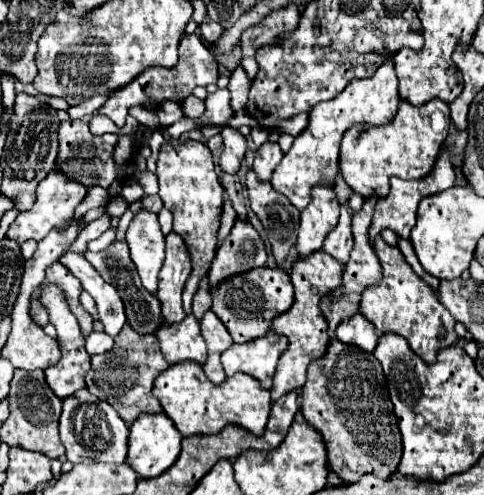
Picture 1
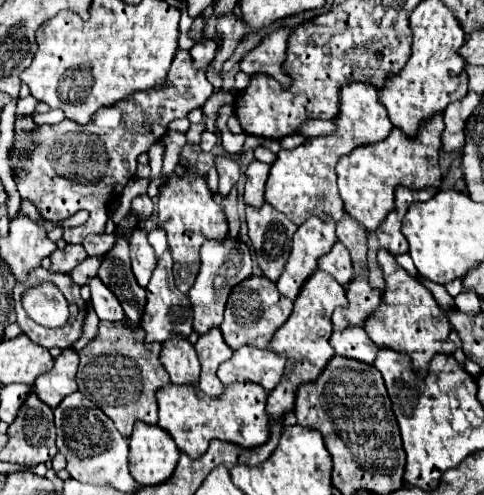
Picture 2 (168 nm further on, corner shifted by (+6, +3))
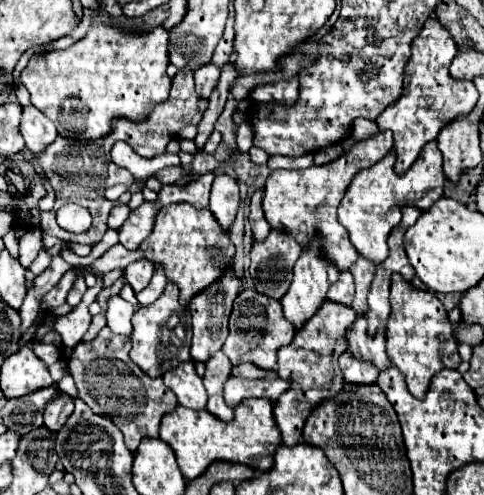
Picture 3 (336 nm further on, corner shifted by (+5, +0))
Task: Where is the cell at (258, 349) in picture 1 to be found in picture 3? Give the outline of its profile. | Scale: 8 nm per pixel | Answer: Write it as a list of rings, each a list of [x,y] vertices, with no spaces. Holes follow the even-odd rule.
[[[242,363],[234,367],[226,379],[224,399],[230,407],[236,407],[248,397],[266,397],[270,401],[276,401],[288,387],[290,381],[280,379],[276,371],[266,371],[258,369],[256,365]]]

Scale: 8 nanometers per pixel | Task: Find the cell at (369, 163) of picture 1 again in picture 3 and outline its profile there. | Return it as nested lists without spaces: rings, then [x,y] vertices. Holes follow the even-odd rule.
[[[430,141],[422,155],[412,163],[412,167],[398,175],[394,171],[396,153],[394,149],[378,163],[368,169],[362,169],[350,181],[346,195],[338,207],[338,221],[348,229],[350,241],[360,255],[374,263],[382,263],[388,257],[386,239],[400,223],[400,207],[404,205],[418,205],[422,199],[422,211],[426,211],[434,201],[444,195],[444,173],[442,173],[442,153],[438,153],[436,141]]]

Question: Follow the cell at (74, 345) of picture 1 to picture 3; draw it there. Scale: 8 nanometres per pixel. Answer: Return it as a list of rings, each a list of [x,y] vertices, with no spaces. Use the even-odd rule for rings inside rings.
[[[58,393],[58,397],[54,397],[54,401],[46,403],[46,409],[44,409],[44,425],[50,429],[50,431],[58,431],[64,423],[66,423],[66,417],[74,411],[74,399],[66,393]]]

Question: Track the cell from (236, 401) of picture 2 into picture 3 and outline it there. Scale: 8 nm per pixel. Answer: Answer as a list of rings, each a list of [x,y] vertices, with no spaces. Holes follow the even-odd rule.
[[[250,399],[242,405],[236,405],[232,421],[220,421],[206,409],[192,411],[178,405],[174,413],[162,417],[160,439],[174,449],[178,467],[186,479],[200,477],[212,461],[244,463],[258,471],[268,471],[274,461],[274,451],[282,443],[272,415],[272,401],[266,399]]]

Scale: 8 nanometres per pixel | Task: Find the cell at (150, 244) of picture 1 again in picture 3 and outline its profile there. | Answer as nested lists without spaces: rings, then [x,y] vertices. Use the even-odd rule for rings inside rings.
[[[138,259],[134,263],[130,263],[126,269],[126,279],[128,283],[132,285],[132,289],[136,293],[140,293],[152,279],[152,273],[154,273],[154,263],[152,261],[146,261],[146,259]]]

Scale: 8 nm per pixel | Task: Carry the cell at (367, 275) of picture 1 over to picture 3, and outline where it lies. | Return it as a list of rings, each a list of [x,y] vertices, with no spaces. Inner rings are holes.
[[[358,315],[354,325],[348,329],[348,345],[350,345],[350,353],[358,359],[364,361],[372,361],[378,369],[386,369],[390,367],[390,359],[386,355],[384,349],[384,331],[378,331],[376,335],[368,333],[368,317],[366,315]]]

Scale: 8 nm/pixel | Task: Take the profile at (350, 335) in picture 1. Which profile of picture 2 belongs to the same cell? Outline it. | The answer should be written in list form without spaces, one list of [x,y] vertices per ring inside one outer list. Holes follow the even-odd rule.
[[[353,328],[351,330],[339,330],[331,336],[331,346],[335,348],[335,354],[353,358],[365,364],[373,364],[377,356],[377,346],[369,342],[369,336],[365,334],[363,328]]]

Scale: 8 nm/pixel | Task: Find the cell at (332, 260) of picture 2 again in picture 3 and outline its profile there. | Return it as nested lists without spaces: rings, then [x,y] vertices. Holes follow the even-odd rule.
[[[340,271],[338,281],[330,287],[328,299],[336,301],[336,303],[344,303],[344,305],[352,303],[352,299],[354,299],[354,277],[350,271],[346,271],[346,273]]]

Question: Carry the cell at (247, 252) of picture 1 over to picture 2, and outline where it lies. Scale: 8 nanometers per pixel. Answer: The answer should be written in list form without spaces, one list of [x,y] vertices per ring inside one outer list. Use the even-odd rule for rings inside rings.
[[[227,238],[225,242],[205,242],[205,246],[201,246],[201,270],[193,288],[187,294],[195,312],[193,330],[199,336],[221,326],[223,310],[231,290],[237,286],[237,282],[243,282],[249,276],[251,276],[251,250],[241,240]]]

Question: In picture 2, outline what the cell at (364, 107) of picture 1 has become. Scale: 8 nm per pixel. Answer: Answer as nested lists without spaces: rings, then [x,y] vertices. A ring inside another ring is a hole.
[[[347,84],[341,90],[341,112],[335,118],[337,132],[333,136],[309,138],[305,146],[295,150],[279,150],[265,184],[265,202],[283,212],[293,224],[301,226],[311,214],[319,218],[333,218],[337,224],[343,218],[341,196],[337,190],[335,166],[341,156],[351,154],[365,144],[381,142],[393,130],[389,116],[379,104],[379,92],[369,84]]]

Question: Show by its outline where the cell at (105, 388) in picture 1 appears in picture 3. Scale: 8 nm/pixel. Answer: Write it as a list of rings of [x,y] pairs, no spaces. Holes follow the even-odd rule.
[[[104,327],[94,341],[80,341],[68,361],[68,369],[76,381],[80,399],[98,415],[108,417],[124,433],[124,443],[130,451],[136,451],[142,437],[158,437],[160,419],[174,411],[178,399],[166,385],[162,377],[146,377],[134,361],[130,361],[130,337],[122,337]]]

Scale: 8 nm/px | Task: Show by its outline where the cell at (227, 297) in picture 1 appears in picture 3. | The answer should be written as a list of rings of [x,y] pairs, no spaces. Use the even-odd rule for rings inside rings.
[[[244,289],[234,299],[234,309],[230,315],[230,335],[224,341],[222,351],[228,355],[232,365],[240,363],[254,363],[262,369],[276,369],[276,351],[282,345],[288,345],[294,337],[296,329],[286,321],[282,313],[280,301],[274,301],[256,289]]]

